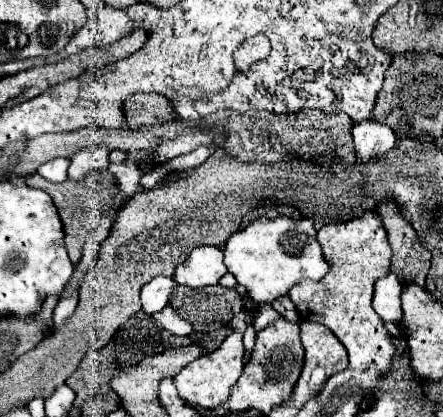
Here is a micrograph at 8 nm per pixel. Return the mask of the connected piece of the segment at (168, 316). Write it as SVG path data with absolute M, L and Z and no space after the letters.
M166 306L166 308L164 308L162 312L158 312L154 318L162 324L164 330L168 330L168 332L172 332L172 334L176 334L176 336L188 336L188 334L192 334L190 324L186 324L172 306Z

